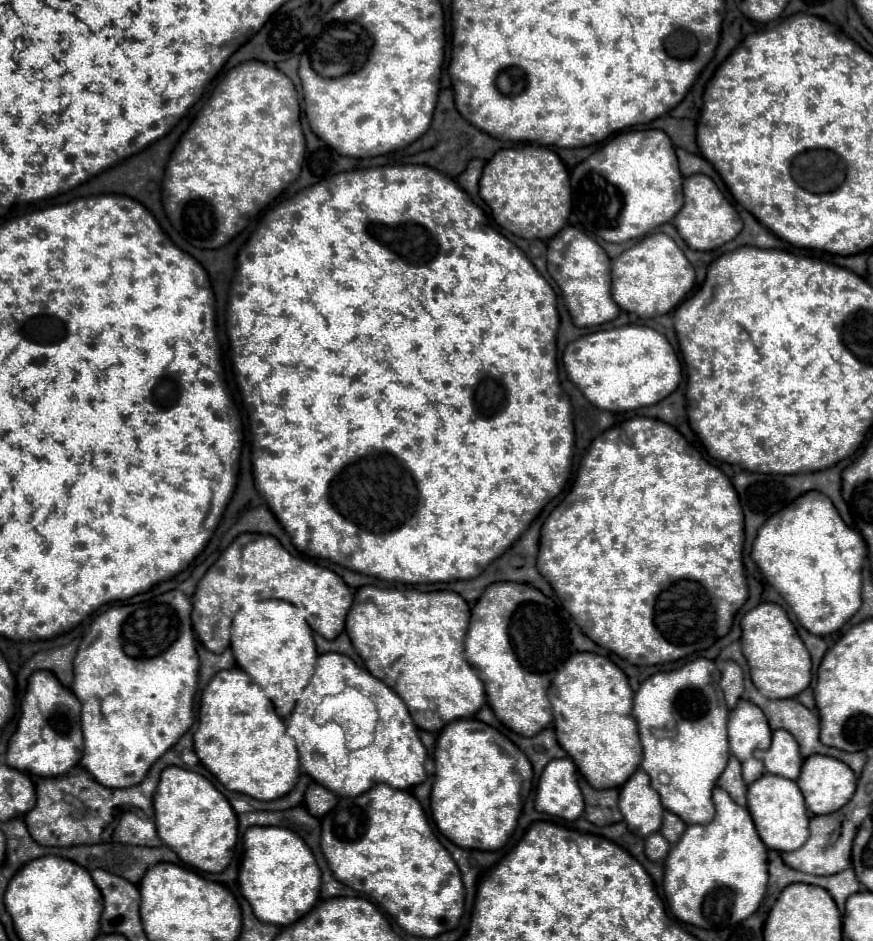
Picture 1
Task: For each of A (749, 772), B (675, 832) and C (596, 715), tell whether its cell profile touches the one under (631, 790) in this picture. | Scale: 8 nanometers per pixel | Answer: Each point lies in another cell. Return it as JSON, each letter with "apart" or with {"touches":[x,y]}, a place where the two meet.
{"A":"apart","B":{"touches":[662,821]},"C":{"touches":[628,777]}}

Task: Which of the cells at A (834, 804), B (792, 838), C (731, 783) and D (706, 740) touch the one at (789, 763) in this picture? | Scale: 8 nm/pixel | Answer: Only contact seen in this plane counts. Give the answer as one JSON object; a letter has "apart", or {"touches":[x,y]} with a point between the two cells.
{"A":{"touches":[800,769]},"B":{"touches":[781,775]},"C":"apart","D":"apart"}

